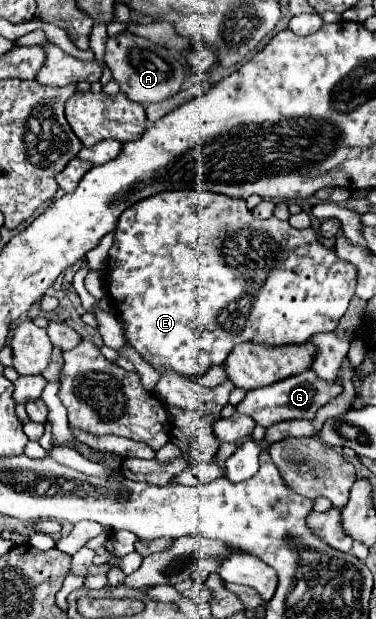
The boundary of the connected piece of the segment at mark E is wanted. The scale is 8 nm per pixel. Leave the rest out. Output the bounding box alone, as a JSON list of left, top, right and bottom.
[105,190,357,378]

